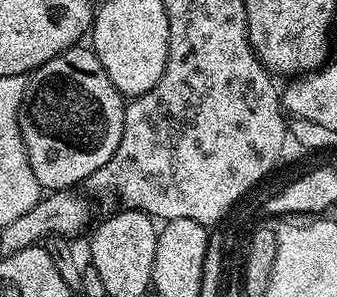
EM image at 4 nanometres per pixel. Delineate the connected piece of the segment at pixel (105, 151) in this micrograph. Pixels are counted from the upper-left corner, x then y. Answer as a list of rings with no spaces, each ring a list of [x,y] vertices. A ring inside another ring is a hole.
[[[87,46],[68,47],[61,55],[54,56],[37,71],[31,72],[20,106],[20,132],[30,169],[34,169],[34,177],[38,177],[45,192],[67,191],[75,188],[75,183],[83,184],[94,172],[102,169],[110,157],[114,157],[114,149],[118,149],[118,141],[122,141],[125,106],[125,96],[121,95],[114,81],[106,77],[102,61],[98,61]]]

